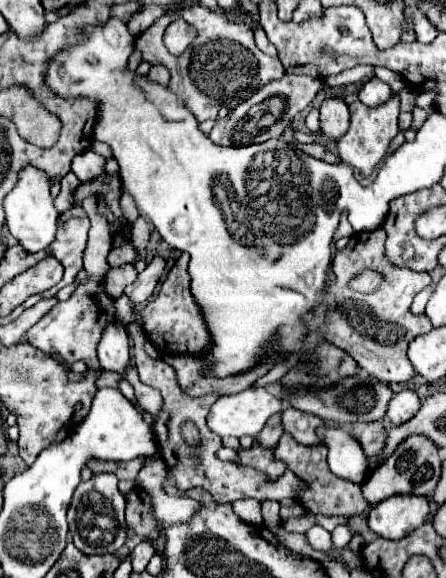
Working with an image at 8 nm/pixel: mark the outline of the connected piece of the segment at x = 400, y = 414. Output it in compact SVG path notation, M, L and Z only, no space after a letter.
M399 391L389 401L387 417L393 425L401 425L409 421L417 413L417 409L419 409L419 397L413 391Z

